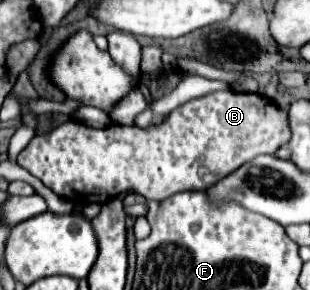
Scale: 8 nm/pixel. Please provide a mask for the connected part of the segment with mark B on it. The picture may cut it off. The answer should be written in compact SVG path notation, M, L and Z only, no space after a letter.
M216 91L176 107L170 115L166 115L162 123L150 125L146 129L124 125L94 129L80 121L64 121L52 129L52 133L36 135L30 145L20 151L18 165L36 175L62 199L82 207L88 203L106 203L108 199L130 191L140 193L146 199L164 201L166 197L180 191L206 189L260 153L274 155L278 147L288 143L288 137L288 117L274 105L274 101L256 93Z

